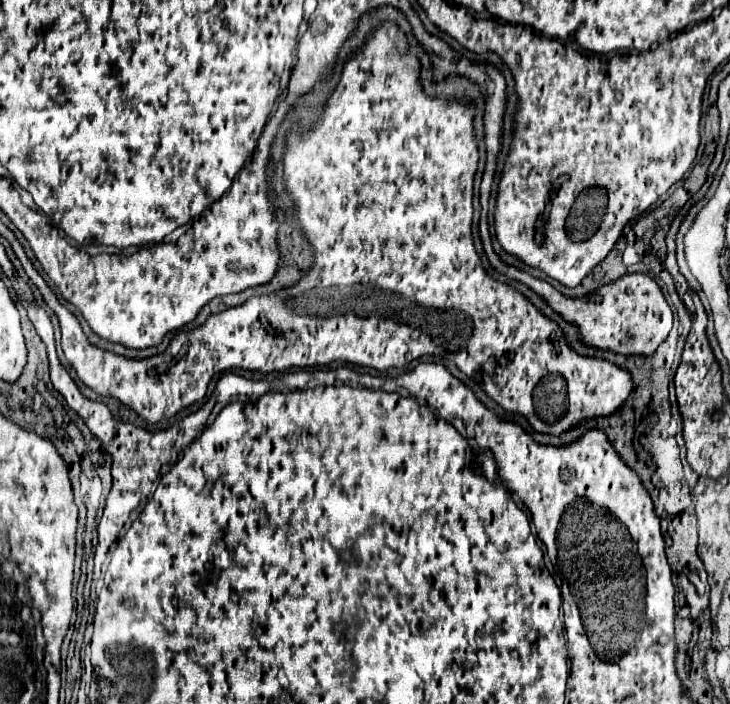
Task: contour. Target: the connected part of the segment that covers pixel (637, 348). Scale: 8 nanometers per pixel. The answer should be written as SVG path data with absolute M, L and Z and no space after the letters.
M515 267L501 269L507 277L523 281L527 287L531 287L535 293L539 293L559 315L563 315L565 321L577 323L581 329L581 337L585 343L609 349L623 355L653 355L655 349L667 339L671 325L673 325L673 313L667 305L661 287L641 273L623 275L621 279L607 283L601 287L601 301L591 301L591 297L581 299L569 299L561 295L557 289L553 289L549 283L543 283L541 279L531 277L529 273L523 273Z

